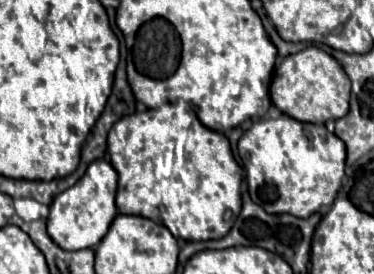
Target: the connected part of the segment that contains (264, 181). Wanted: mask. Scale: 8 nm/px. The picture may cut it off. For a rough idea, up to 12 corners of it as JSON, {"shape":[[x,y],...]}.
{"shape":[[284,114],[238,140],[250,198],[298,218],[330,206],[346,146]]}

